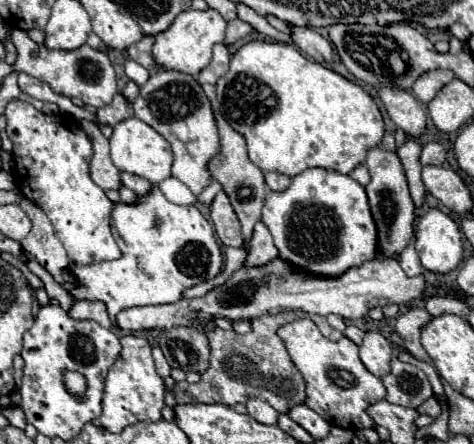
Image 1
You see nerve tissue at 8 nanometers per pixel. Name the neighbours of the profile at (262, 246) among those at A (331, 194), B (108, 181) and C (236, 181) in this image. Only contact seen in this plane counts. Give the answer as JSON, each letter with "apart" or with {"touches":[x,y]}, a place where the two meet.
{"A":{"touches":[272,236]},"B":"apart","C":{"touches":[252,232]}}

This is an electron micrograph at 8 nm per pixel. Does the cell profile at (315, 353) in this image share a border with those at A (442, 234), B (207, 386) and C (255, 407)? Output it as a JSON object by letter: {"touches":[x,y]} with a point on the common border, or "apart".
{"A":"apart","B":{"touches":[290,355]},"C":"apart"}

